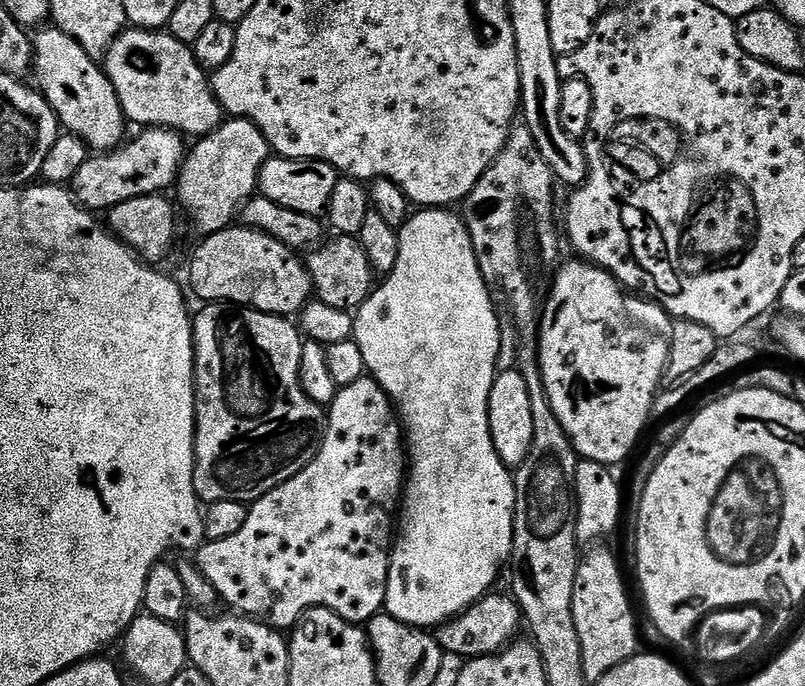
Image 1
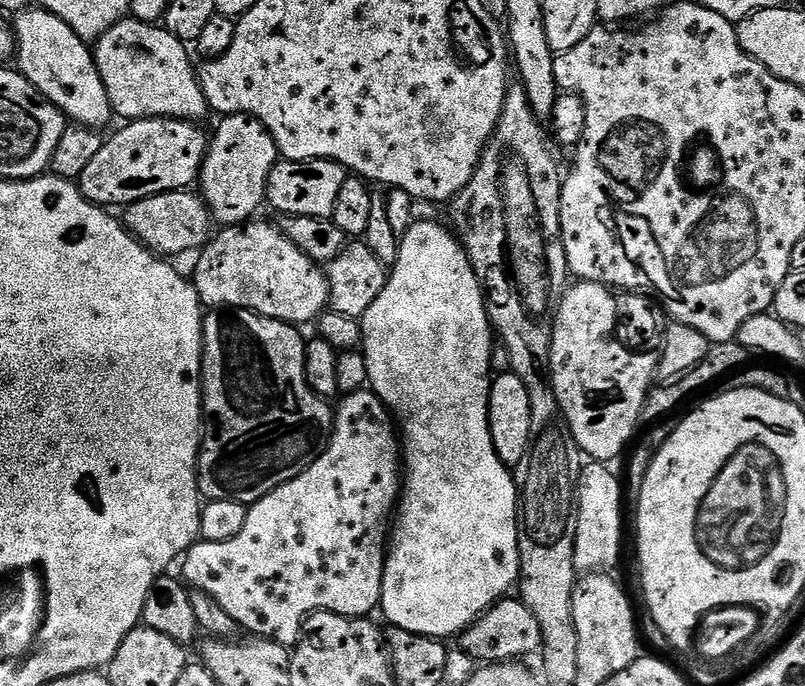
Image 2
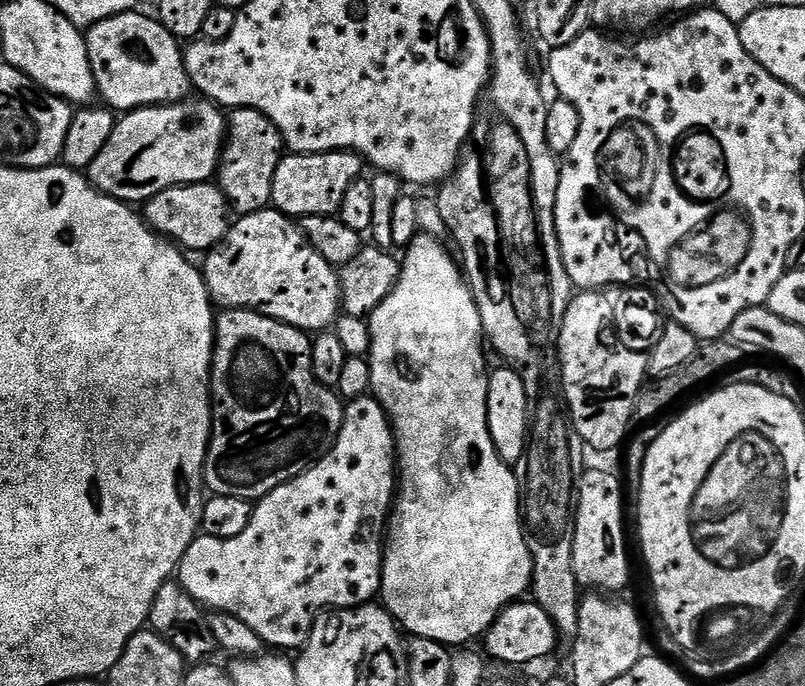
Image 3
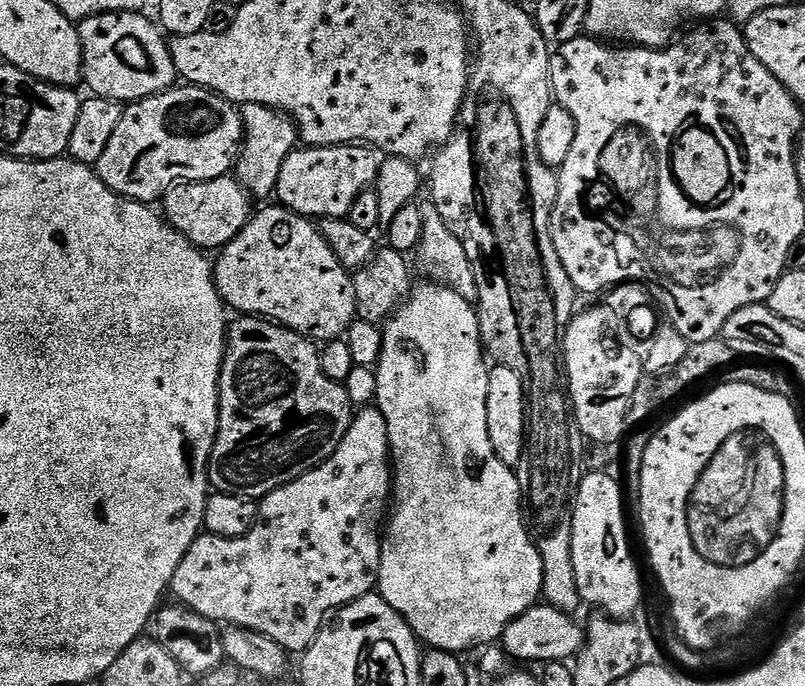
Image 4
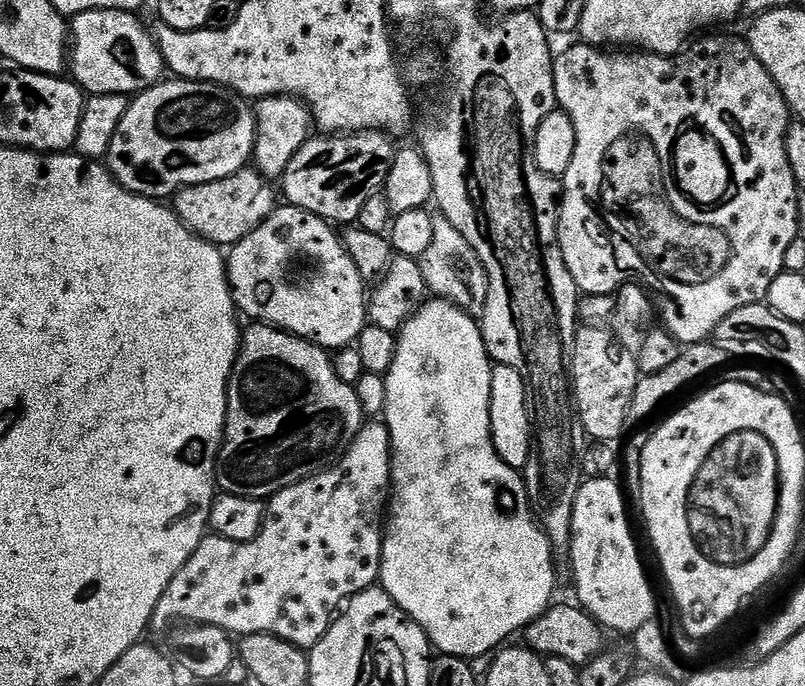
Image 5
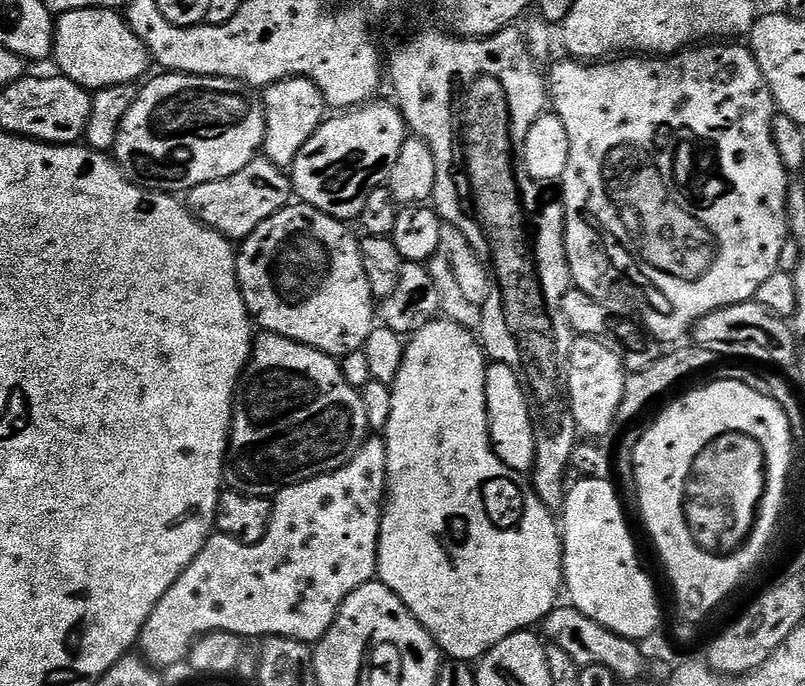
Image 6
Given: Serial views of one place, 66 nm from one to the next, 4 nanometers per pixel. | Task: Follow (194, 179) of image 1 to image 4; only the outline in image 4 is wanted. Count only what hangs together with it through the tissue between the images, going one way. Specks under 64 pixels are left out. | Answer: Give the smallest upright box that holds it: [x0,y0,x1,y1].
[234,104,298,201]

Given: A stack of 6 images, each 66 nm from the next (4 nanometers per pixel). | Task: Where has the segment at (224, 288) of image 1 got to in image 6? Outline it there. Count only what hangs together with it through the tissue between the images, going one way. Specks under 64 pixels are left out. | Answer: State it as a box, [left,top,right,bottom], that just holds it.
[236,202,378,358]

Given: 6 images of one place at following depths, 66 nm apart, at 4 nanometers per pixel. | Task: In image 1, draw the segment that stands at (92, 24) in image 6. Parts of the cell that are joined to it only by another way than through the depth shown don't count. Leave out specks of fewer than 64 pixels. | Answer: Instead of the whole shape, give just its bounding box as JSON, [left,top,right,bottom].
[102,27,226,138]

